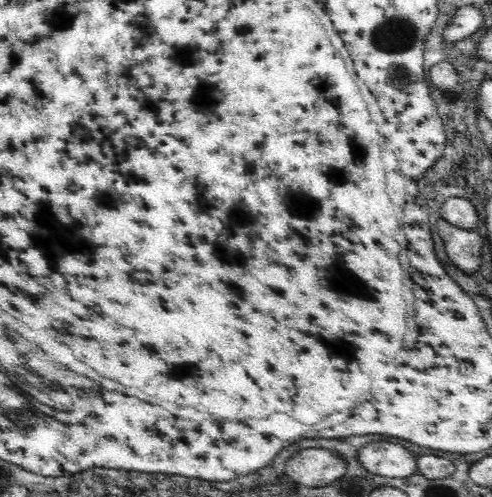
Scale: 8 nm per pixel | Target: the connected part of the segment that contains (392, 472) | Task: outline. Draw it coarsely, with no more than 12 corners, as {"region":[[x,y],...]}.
{"region":[[374,438],[358,453],[370,473],[406,478],[419,451]]}

